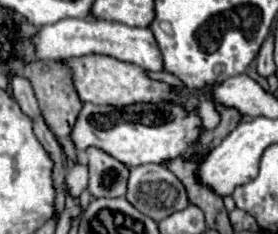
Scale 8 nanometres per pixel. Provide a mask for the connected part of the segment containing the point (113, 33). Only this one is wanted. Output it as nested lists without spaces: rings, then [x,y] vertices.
[[[64,18],[62,22],[40,26],[30,40],[40,60],[64,60],[64,58],[78,58],[86,54],[106,54],[124,62],[138,64],[150,72],[164,72],[164,62],[158,50],[158,42],[150,28],[130,28],[126,24],[106,22],[106,20],[86,22],[82,18]]]

